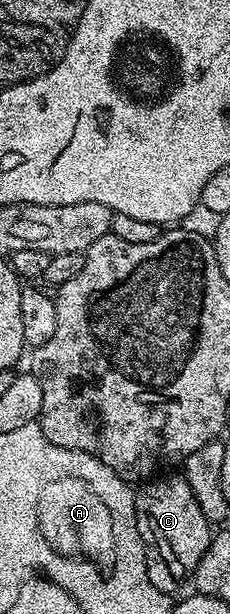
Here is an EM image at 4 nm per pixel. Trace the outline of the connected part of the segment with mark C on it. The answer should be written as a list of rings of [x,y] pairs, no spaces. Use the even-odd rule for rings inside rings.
[[[158,478],[144,481],[135,495],[139,535],[149,547],[154,561],[155,558],[159,561],[160,568],[169,577],[190,579],[209,548],[213,526],[207,521],[205,512],[201,512],[201,504],[197,504],[197,496],[193,496],[193,488],[189,488],[186,478]]]

